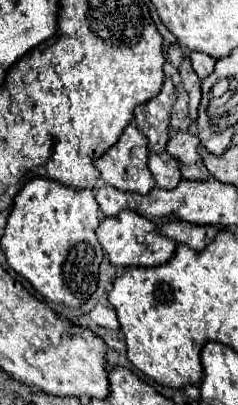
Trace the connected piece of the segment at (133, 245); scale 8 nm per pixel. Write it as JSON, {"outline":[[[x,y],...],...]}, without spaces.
{"outline":[[[122,210],[116,216],[102,218],[98,224],[96,236],[98,236],[98,242],[102,244],[102,248],[108,252],[110,264],[124,266],[124,268],[128,268],[128,266],[160,266],[160,264],[168,262],[176,250],[176,242],[158,234],[156,226],[148,218],[144,218],[132,210]]]}

